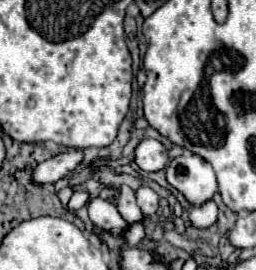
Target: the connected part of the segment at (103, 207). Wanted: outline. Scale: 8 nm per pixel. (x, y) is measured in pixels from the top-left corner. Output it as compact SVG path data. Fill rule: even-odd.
M93 197L87 203L89 209L89 219L93 221L93 225L101 231L107 231L111 235L121 235L127 229L127 221L119 215L117 207L111 201L105 201L101 197Z

